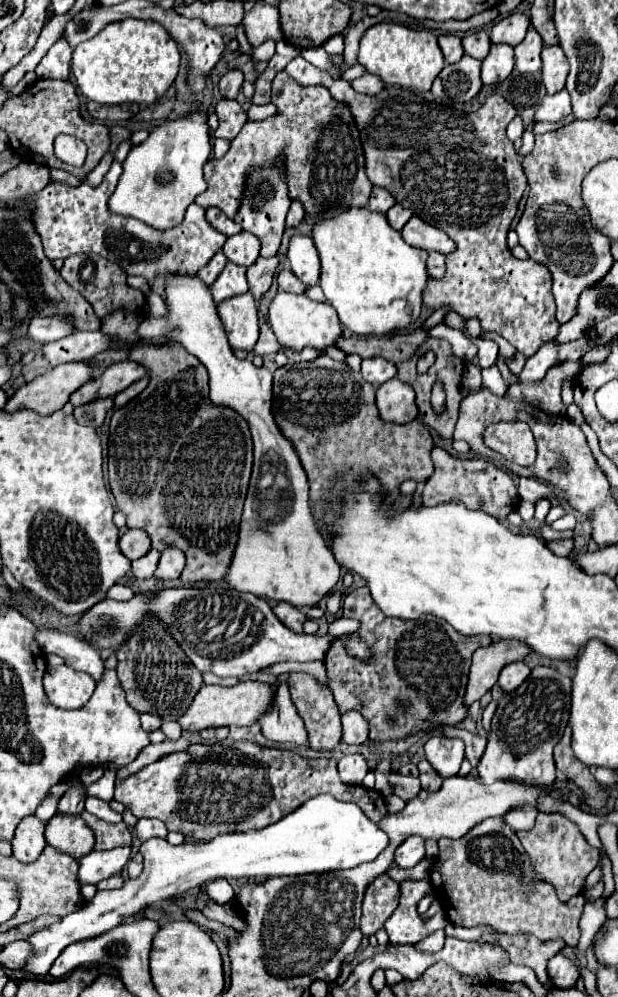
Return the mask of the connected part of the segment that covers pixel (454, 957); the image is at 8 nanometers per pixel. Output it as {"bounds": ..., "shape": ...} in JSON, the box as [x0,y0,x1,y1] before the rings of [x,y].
{"bounds":[433,938,507,978],"shape":[[[447,938],[445,946],[439,954],[433,956],[435,960],[443,960],[451,964],[461,974],[479,974],[481,978],[487,978],[487,968],[491,964],[507,964],[507,954],[499,946],[479,944],[477,942],[465,942],[459,938]]]}

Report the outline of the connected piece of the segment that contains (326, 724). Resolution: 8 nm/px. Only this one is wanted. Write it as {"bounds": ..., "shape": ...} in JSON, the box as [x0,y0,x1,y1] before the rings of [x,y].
{"bounds":[289,672,341,750],"shape":[[[293,672],[289,674],[289,690],[291,700],[301,714],[307,734],[309,734],[309,746],[313,750],[333,750],[341,742],[341,716],[337,710],[337,704],[333,700],[333,692],[327,688],[327,684],[321,684],[315,680],[315,676],[307,672]]]}

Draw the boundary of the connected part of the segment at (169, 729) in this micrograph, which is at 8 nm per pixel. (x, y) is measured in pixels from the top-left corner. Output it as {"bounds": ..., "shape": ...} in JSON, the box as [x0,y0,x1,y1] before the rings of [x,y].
{"bounds":[160,720,182,741],"shape":[[[164,720],[160,729],[165,734],[167,739],[173,741],[178,740],[182,733],[181,726],[174,720]]]}

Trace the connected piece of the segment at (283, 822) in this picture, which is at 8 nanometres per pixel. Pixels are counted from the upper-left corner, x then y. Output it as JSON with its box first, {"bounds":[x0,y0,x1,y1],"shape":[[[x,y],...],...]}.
{"bounds":[21,794,387,978],"shape":[[[319,794],[287,814],[279,822],[249,832],[221,834],[209,842],[187,840],[171,846],[167,840],[151,838],[143,842],[143,872],[139,878],[129,878],[119,890],[99,890],[91,902],[45,930],[33,932],[27,942],[31,954],[21,972],[23,978],[43,978],[55,958],[73,942],[97,938],[155,902],[183,896],[193,888],[201,888],[217,878],[245,878],[257,880],[267,876],[301,876],[313,872],[345,870],[365,862],[373,862],[387,846],[387,834],[371,822],[363,810],[351,802],[339,802],[331,794]]]}

